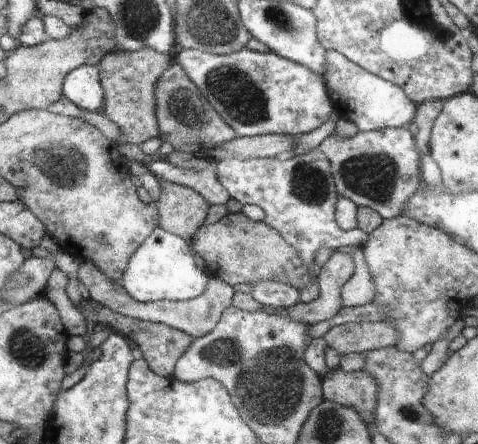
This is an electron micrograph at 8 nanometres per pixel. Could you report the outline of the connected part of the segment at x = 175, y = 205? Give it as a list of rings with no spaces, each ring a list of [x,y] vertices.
[[[161,182],[159,201],[156,203],[159,214],[159,227],[168,233],[181,236],[190,241],[198,228],[205,225],[210,204],[195,190],[171,182]]]

